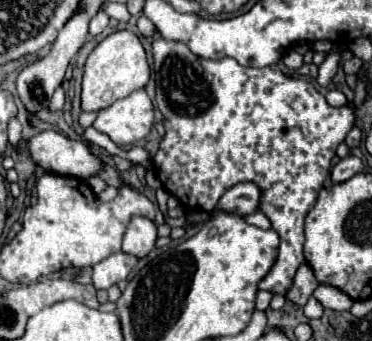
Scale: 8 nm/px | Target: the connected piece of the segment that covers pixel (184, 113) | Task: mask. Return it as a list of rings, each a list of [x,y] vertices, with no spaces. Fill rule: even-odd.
[[[164,38],[152,42],[152,54],[156,106],[164,116],[166,128],[160,148],[152,158],[162,186],[174,194],[186,210],[212,212],[214,204],[228,188],[240,182],[254,182],[262,192],[260,212],[270,218],[272,228],[280,234],[276,264],[258,288],[272,294],[284,294],[292,284],[296,268],[304,262],[304,216],[314,206],[318,190],[330,174],[330,162],[336,156],[338,144],[344,142],[348,130],[354,126],[354,112],[348,106],[328,106],[324,96],[308,80],[284,76],[276,64],[258,70],[240,66],[234,58],[204,60],[194,56],[186,44],[168,42]]]

